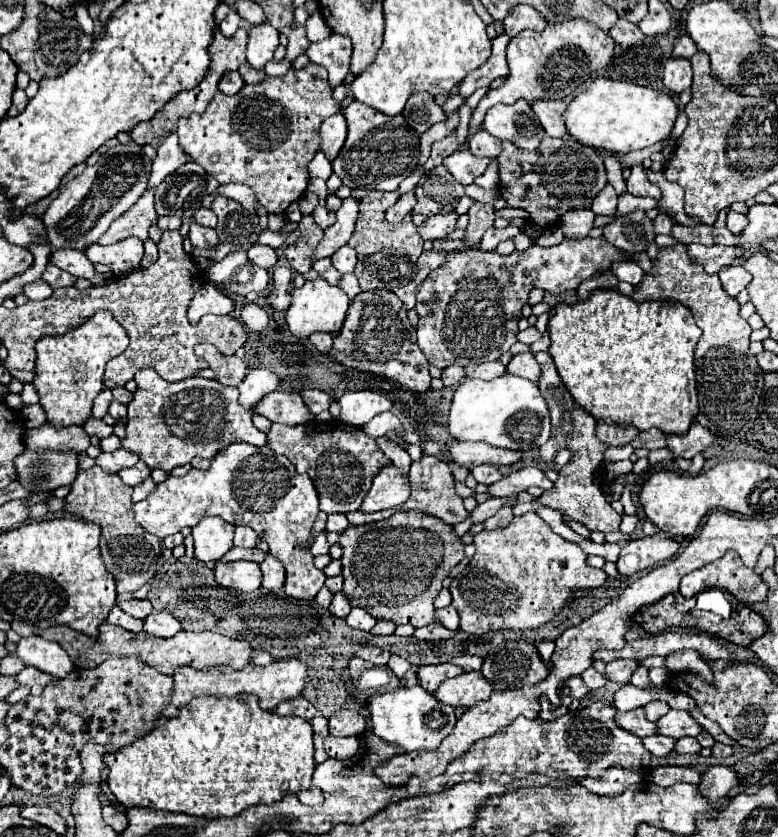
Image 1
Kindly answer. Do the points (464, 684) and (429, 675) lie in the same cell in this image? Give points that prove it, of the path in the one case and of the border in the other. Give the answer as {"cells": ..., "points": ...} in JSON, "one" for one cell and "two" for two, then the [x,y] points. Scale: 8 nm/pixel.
{"cells":"two","points":[[433,694],[440,687],[440,684],[443,683],[444,680],[460,676],[460,674],[463,674],[465,672]]}

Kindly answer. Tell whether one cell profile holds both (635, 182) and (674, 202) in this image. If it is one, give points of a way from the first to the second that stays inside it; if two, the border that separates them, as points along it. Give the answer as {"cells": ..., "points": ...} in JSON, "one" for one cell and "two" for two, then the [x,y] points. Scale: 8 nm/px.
{"cells":"two","points":[[648,171],[648,178],[660,189],[661,198],[658,200]]}

